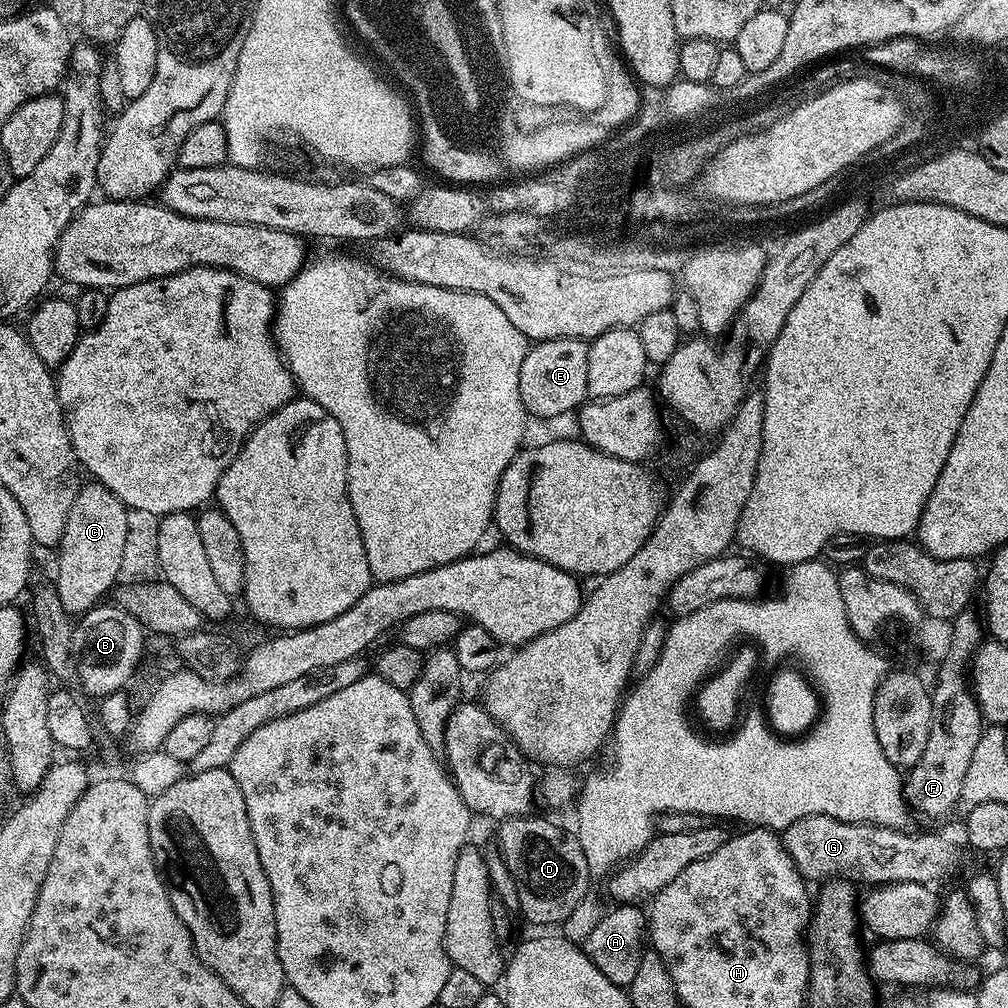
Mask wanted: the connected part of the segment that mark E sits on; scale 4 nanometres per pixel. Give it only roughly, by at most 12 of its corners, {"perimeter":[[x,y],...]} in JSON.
{"perimeter":[[538,340],[518,370],[529,416],[576,412],[589,341]]}

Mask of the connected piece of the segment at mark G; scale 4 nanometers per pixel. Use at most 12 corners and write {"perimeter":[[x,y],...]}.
{"perimeter":[[822,814],[783,829],[805,881],[927,884],[960,864],[940,832]]}

